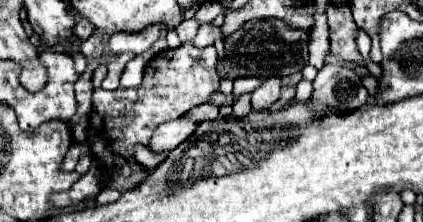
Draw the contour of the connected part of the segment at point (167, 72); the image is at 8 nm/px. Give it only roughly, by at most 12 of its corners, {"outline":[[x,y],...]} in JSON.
{"outline":[[216,50],[154,56],[138,88],[94,88],[88,146],[108,188],[148,178],[134,146],[220,90]]}

